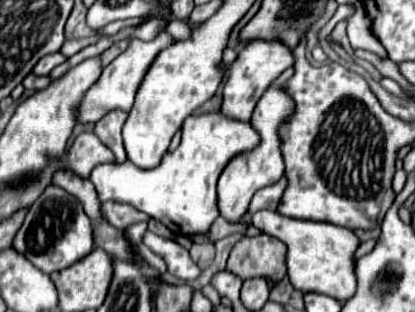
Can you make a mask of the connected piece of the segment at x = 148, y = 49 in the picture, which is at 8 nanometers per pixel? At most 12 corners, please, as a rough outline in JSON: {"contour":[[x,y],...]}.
{"contour":[[168,32],[132,40],[80,100],[82,124],[128,112]]}

